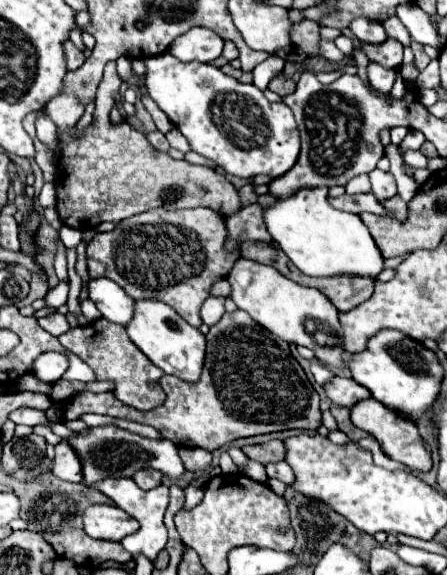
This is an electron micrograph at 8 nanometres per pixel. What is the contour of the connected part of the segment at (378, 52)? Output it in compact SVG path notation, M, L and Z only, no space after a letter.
M386 39L384 43L378 43L378 45L362 43L360 49L366 53L366 57L370 61L380 63L382 67L398 69L402 65L402 51L404 51L404 47L396 39Z

